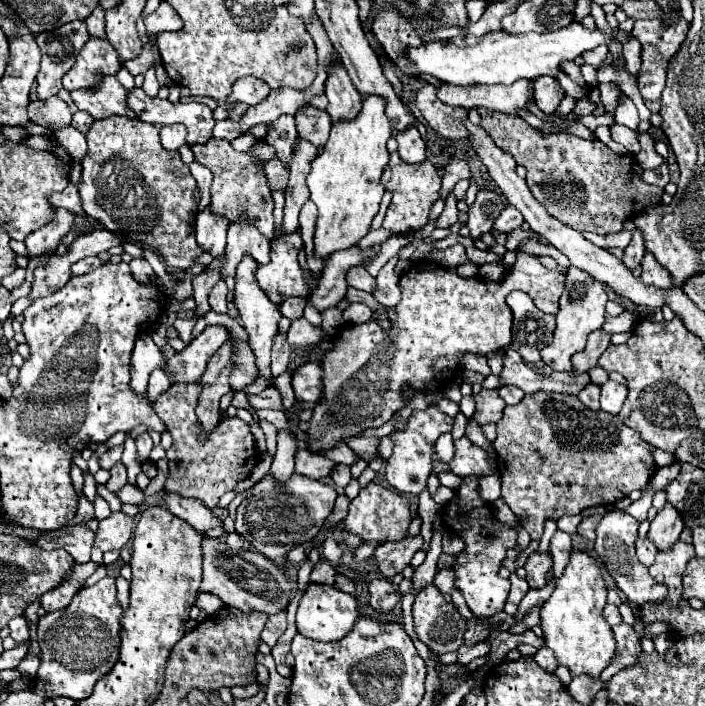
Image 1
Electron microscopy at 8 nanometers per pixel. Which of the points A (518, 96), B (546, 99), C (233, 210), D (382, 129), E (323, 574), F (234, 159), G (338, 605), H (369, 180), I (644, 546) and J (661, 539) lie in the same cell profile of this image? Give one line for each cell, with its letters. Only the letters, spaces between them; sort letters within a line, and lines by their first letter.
A
B
C F
D H
E
G
I
J

